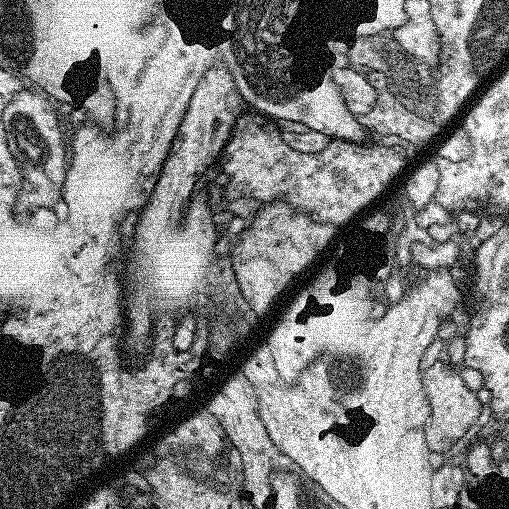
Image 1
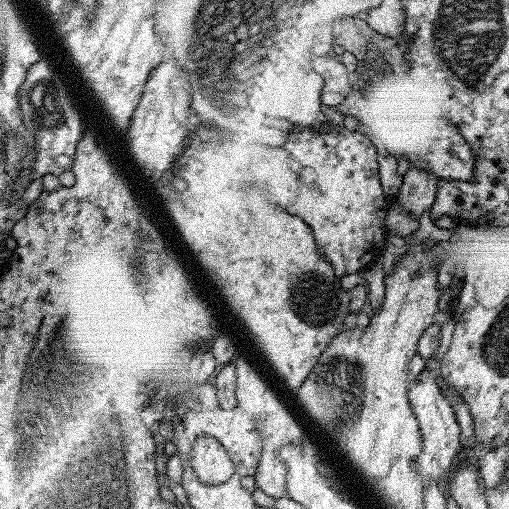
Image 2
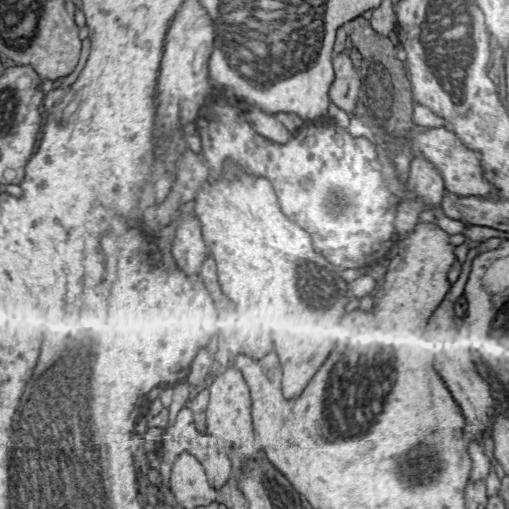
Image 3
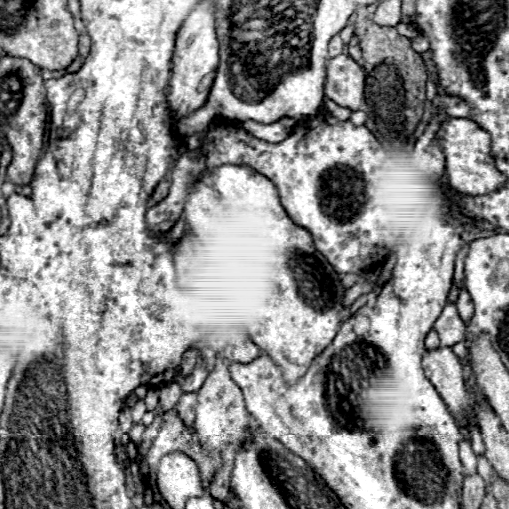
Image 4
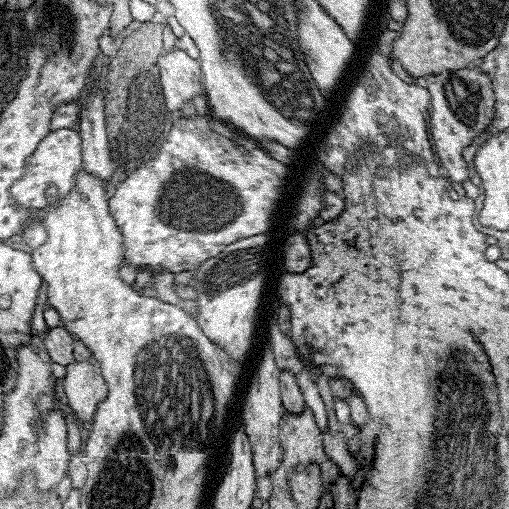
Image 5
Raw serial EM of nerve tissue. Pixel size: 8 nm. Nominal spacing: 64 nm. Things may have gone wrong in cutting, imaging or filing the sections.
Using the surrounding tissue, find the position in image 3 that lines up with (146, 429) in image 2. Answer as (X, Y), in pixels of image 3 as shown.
(133, 456)

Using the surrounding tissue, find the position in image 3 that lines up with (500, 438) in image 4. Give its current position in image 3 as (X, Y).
(506, 430)

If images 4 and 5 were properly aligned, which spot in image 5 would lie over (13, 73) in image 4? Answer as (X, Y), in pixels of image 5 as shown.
(456, 89)

